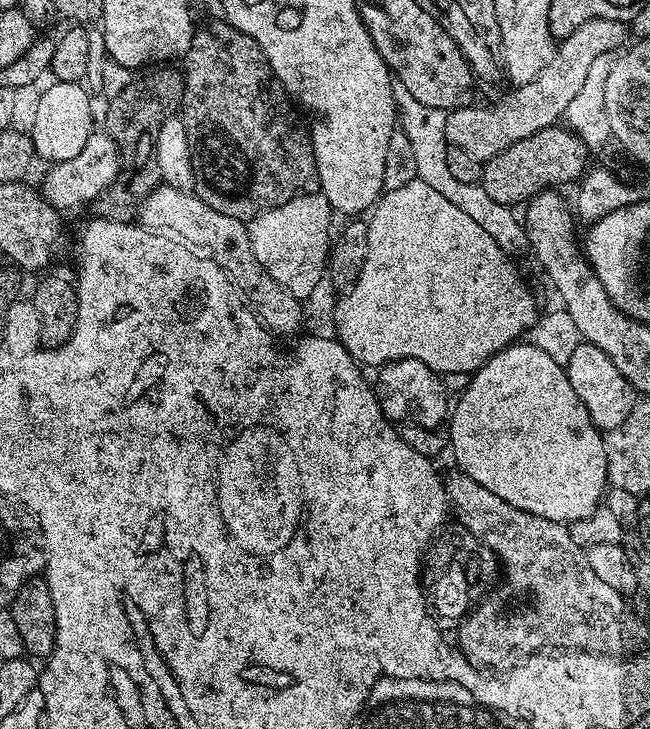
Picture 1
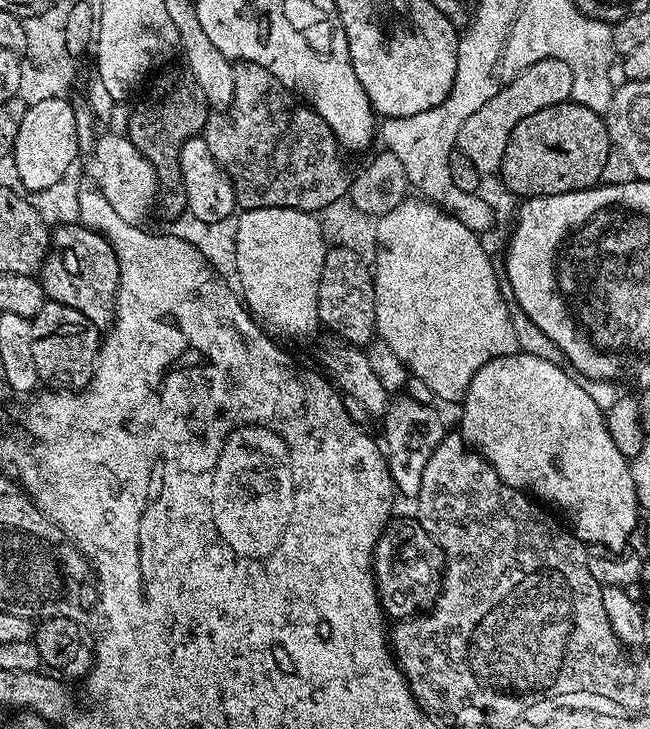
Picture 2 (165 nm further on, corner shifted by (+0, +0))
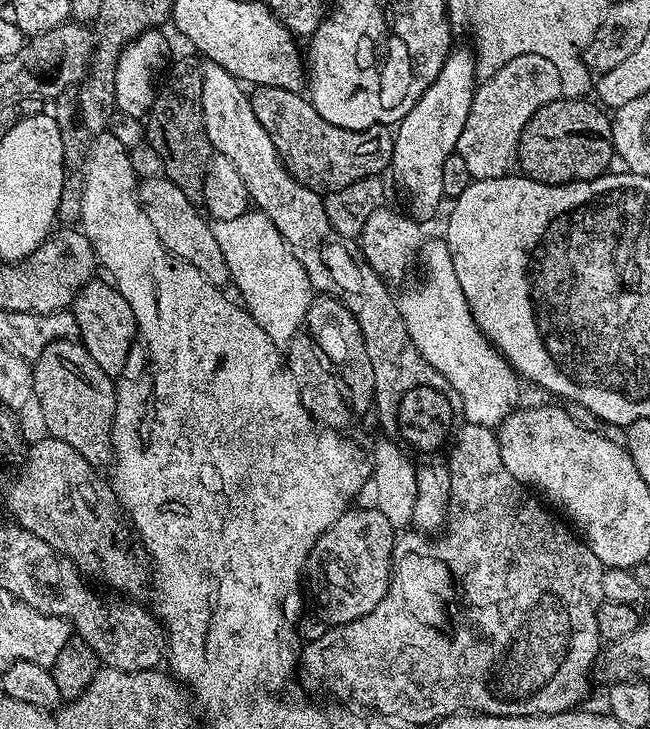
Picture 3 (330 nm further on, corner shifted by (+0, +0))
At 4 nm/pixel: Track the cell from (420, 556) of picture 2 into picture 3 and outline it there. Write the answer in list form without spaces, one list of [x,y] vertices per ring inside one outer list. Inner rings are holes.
[[[352,506],[318,537],[312,553],[308,556],[306,596],[308,592],[309,598],[312,599],[312,608],[324,626],[354,622],[358,618],[370,614],[370,610],[374,610],[374,606],[378,606],[378,602],[382,602],[382,598],[390,586],[392,551],[396,545],[397,535],[397,529],[387,521],[386,514],[382,514],[375,506],[368,506],[368,508]]]

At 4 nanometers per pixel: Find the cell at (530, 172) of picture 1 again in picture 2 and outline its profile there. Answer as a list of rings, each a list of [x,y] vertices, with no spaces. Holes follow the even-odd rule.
[[[566,99],[530,114],[530,118],[522,118],[522,122],[514,126],[506,142],[506,154],[502,154],[498,176],[519,198],[570,194],[601,183],[602,170],[612,149],[605,117]]]

